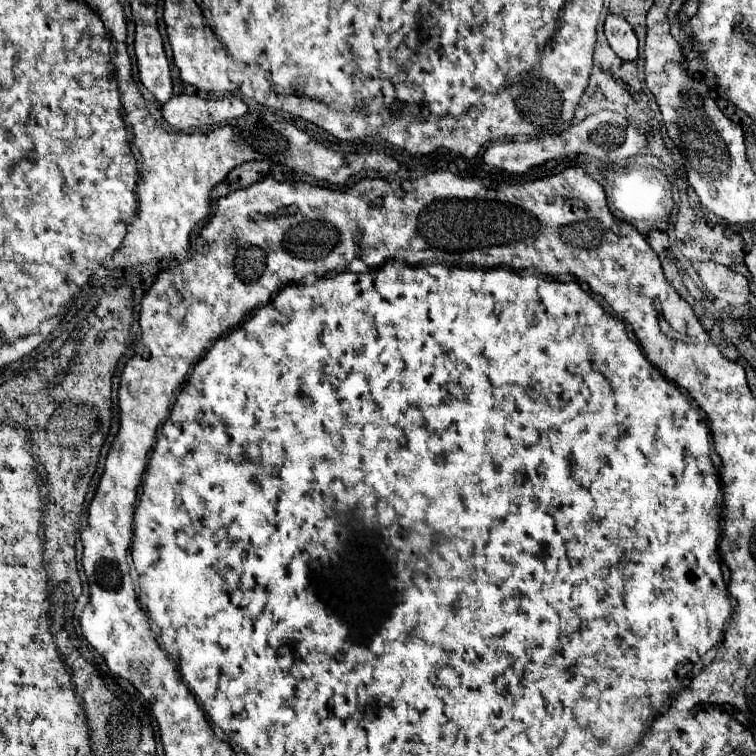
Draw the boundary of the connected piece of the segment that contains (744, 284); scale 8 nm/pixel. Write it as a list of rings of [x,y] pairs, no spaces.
[[[712,261],[698,263],[698,275],[704,283],[704,287],[718,297],[720,301],[726,301],[730,305],[746,305],[748,303],[748,279],[726,265],[718,265]]]

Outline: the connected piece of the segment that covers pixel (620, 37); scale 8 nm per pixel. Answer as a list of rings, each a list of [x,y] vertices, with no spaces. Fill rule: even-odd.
[[[608,15],[604,25],[606,39],[614,53],[624,61],[634,61],[638,57],[638,39],[630,27],[630,23],[624,17]]]

